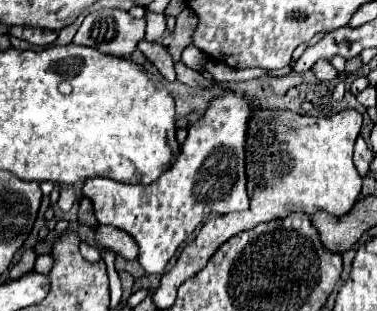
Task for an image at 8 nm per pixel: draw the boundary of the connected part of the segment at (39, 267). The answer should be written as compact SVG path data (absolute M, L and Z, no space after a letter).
M43 254L43 256L37 256L37 262L35 262L35 270L41 272L41 274L49 274L51 268L55 264L55 258L51 254Z

